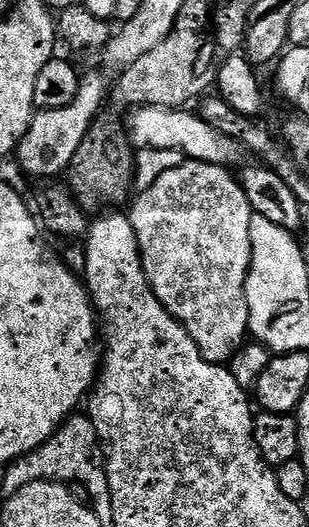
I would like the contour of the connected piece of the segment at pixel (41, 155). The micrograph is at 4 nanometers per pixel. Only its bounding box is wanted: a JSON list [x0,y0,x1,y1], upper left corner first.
[17,73,109,180]

